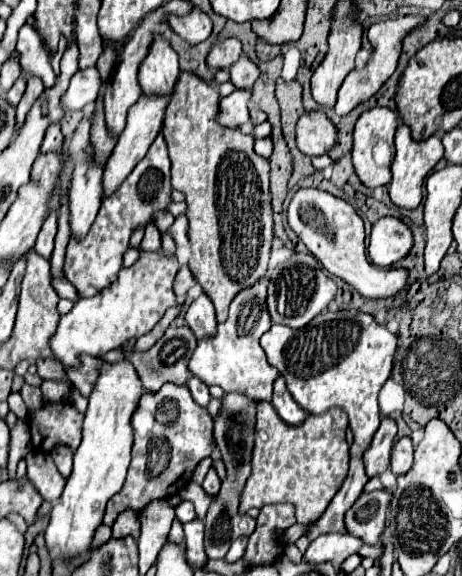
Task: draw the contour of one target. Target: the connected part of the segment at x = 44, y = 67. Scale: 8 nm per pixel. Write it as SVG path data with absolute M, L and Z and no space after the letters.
M32 26L20 28L16 50L20 52L20 64L26 72L40 76L44 82L44 88L54 84L56 74L50 66L50 58L48 58L48 54L44 54L44 50L40 46L40 36L36 34L36 30Z

